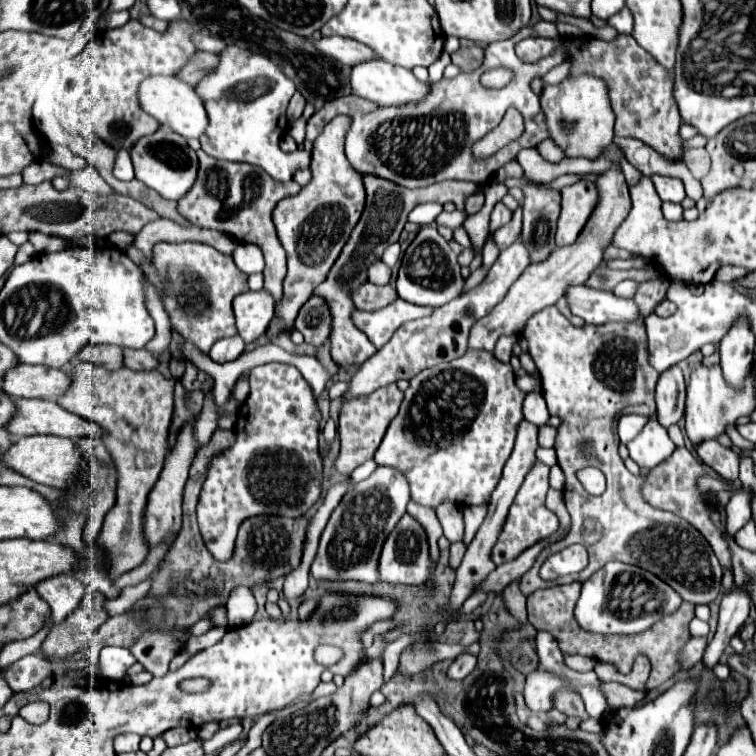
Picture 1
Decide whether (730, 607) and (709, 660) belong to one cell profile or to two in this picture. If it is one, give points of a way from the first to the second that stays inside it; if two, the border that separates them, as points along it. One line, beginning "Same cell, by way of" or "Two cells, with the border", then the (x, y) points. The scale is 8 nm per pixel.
Same cell, by way of (722, 632)

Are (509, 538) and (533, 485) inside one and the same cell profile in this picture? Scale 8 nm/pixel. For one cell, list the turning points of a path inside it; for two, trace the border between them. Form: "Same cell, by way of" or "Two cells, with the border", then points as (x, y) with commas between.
Same cell, by way of (525, 510)

